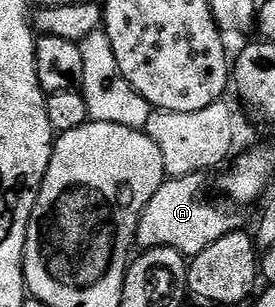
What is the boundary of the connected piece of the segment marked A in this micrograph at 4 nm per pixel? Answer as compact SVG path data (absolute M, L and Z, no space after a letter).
M195 173L185 177L165 179L162 187L154 191L154 199L145 207L136 232L136 245L141 250L170 246L174 251L191 259L206 251L210 243L218 243L222 235L241 228L240 221L232 213L223 213L204 198L205 174Z

